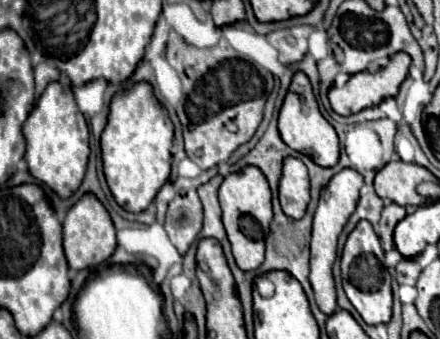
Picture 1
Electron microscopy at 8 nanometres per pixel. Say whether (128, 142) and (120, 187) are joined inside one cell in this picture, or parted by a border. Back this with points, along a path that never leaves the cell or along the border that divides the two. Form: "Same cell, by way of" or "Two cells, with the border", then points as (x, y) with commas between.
Same cell, by way of (131, 176)

